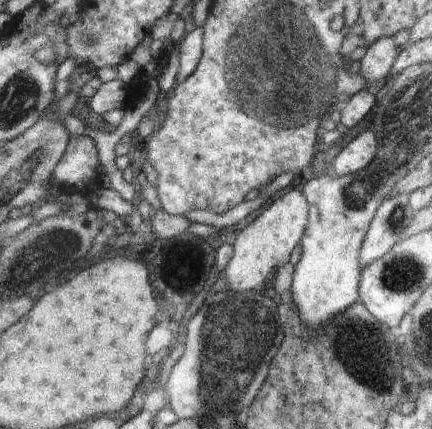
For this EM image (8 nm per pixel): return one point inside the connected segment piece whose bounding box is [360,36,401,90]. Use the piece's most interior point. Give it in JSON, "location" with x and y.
{"location":[376,65]}

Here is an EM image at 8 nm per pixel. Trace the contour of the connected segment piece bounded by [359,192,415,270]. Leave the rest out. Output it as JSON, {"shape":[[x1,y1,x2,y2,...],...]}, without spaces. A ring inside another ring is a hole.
{"shape":[[407,192,396,193,384,199,378,207,361,246,361,270,382,258,401,239,401,232,409,226,415,214,409,196]]}

